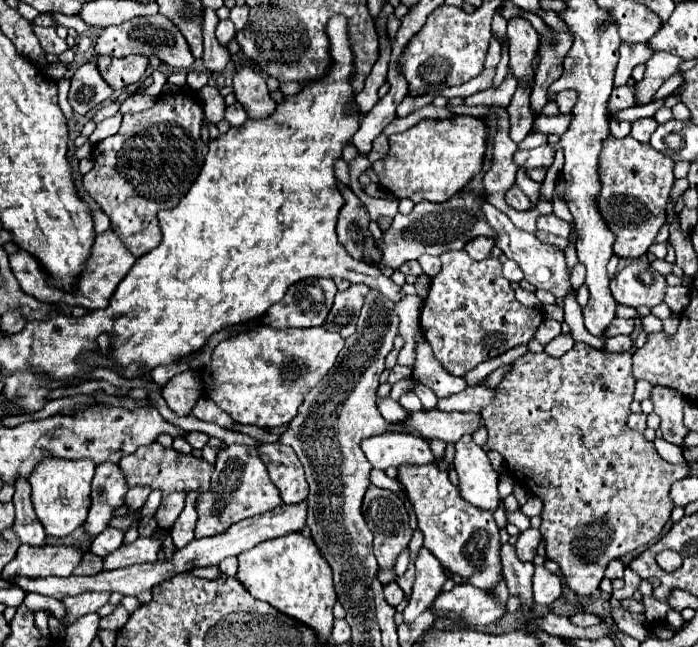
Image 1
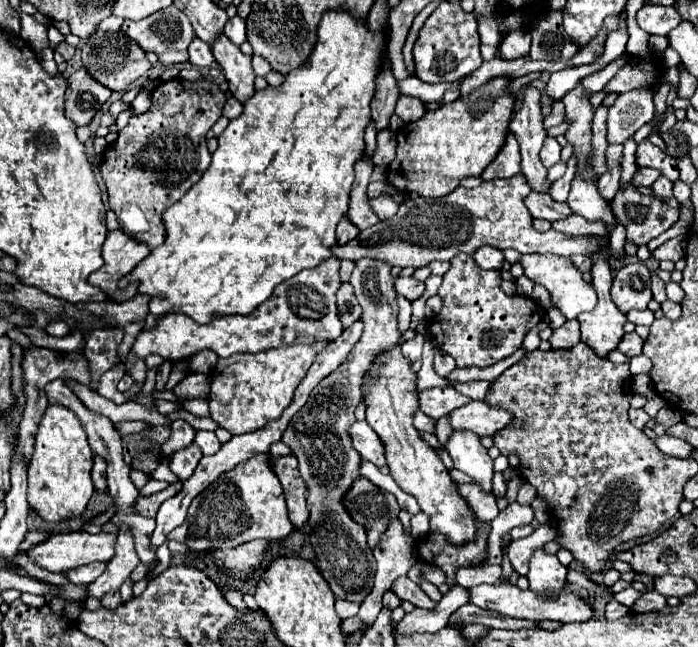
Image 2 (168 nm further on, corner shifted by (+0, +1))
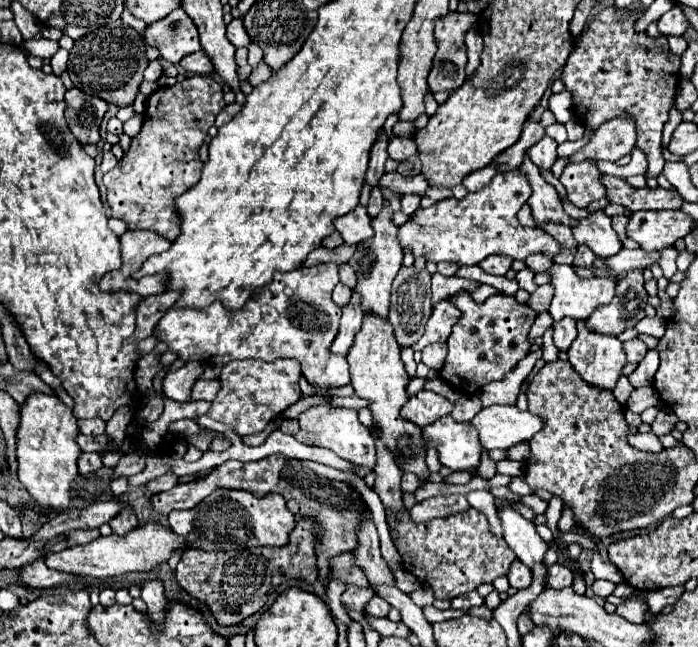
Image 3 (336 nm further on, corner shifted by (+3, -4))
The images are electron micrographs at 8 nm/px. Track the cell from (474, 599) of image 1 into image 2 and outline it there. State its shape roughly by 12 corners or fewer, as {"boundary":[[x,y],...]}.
{"boundary":[[477,585],[469,603],[517,619],[587,621],[569,589],[541,599],[515,585]]}

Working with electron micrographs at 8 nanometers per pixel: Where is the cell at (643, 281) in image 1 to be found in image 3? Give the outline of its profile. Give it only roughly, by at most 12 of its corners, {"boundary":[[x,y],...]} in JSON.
{"boundary":[[642,270],[628,272],[610,304],[586,320],[596,334],[618,336],[642,320],[648,304]]}

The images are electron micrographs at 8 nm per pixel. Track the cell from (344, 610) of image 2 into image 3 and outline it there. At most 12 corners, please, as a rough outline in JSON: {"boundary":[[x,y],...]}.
{"boundary":[[352,586],[342,594],[346,606],[364,612],[372,596],[370,588]]}

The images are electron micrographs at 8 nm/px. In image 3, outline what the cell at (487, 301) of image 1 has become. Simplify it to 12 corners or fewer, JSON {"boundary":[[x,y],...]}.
{"boundary":[[506,294],[452,300],[440,378],[464,394],[530,352],[536,312]]}

